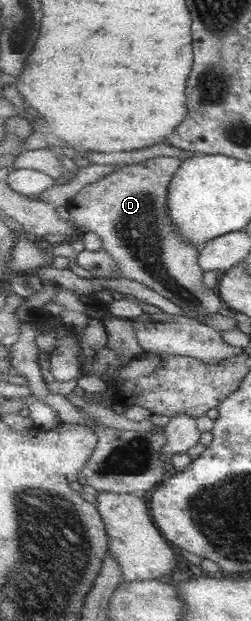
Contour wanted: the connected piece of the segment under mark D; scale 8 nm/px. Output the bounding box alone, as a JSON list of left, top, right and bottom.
[65,156,226,322]

